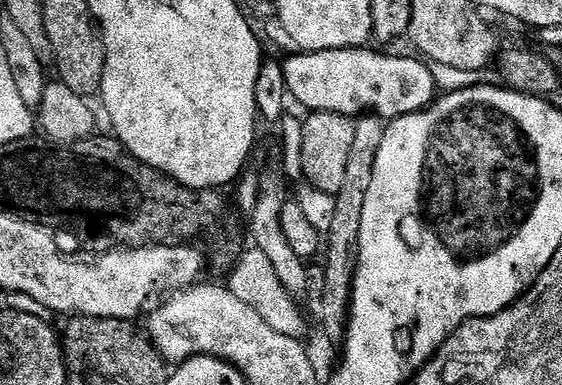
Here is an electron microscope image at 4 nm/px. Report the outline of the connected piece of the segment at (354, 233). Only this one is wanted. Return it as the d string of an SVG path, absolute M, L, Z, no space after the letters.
M361 115L355 118L354 143L350 147L350 156L346 163L346 176L342 182L342 191L334 194L336 198L335 216L326 234L326 252L324 257L324 298L320 301L320 321L324 324L324 333L336 343L343 342L348 328L348 308L352 306L352 288L356 278L356 264L360 261L360 236L362 235L362 207L366 207L366 191L370 191L370 179L374 179L374 163L378 151L382 148L382 139L386 139L388 130L385 118L375 115Z

